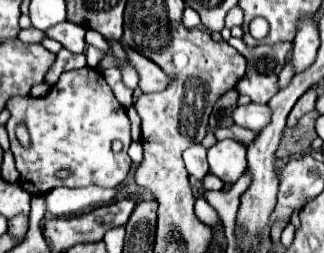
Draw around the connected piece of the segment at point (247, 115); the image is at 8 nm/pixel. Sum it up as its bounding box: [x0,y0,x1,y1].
[231,103,271,133]

